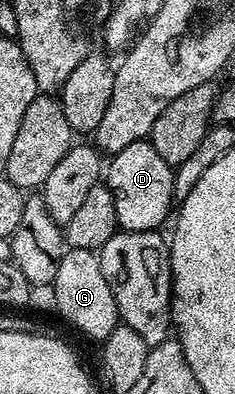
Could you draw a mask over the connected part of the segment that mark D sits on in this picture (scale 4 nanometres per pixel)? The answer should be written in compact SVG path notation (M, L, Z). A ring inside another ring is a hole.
M140 139L123 149L112 152L103 179L115 197L115 217L122 231L156 231L165 218L170 218L175 207L173 193L173 172L159 153L155 153L153 144Z

